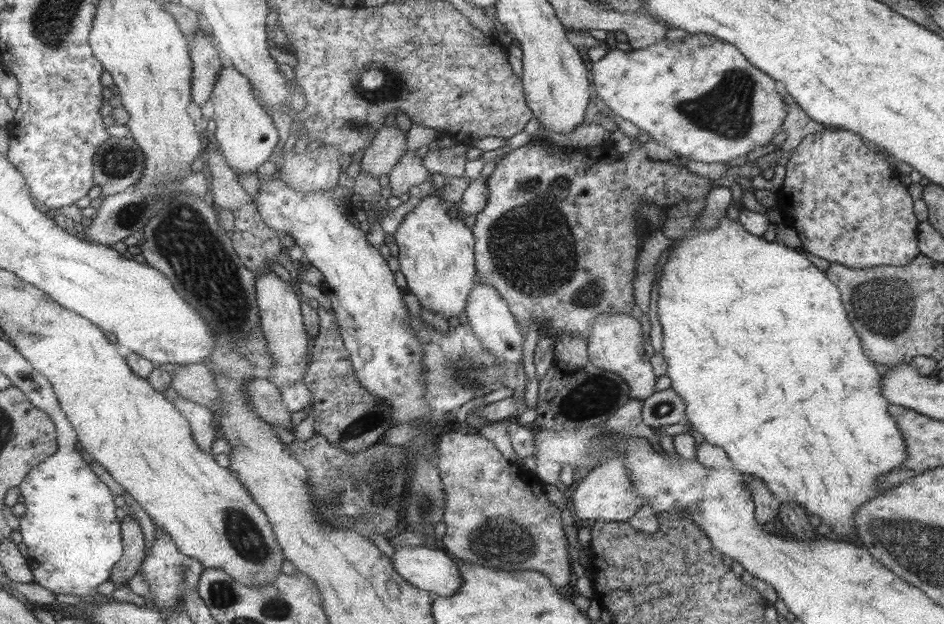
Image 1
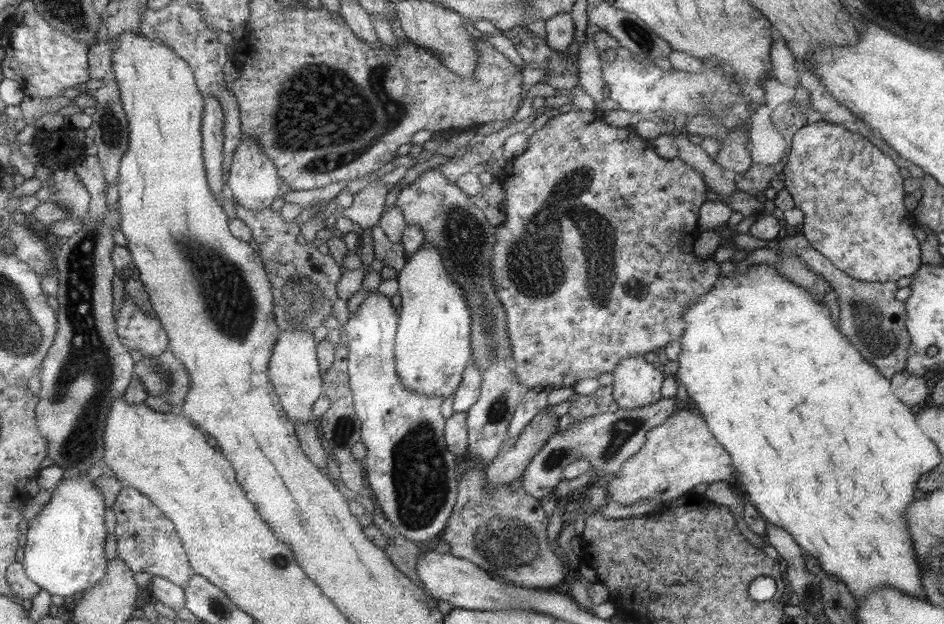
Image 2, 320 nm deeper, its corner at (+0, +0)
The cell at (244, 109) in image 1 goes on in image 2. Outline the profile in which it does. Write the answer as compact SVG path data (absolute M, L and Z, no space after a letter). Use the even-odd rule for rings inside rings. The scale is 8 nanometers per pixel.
M242 138L241 144L234 156L232 168L230 170L230 180L227 185L228 193L247 210L263 210L275 200L279 192L277 184L277 172L271 164L271 159L263 153L261 146L255 138Z

